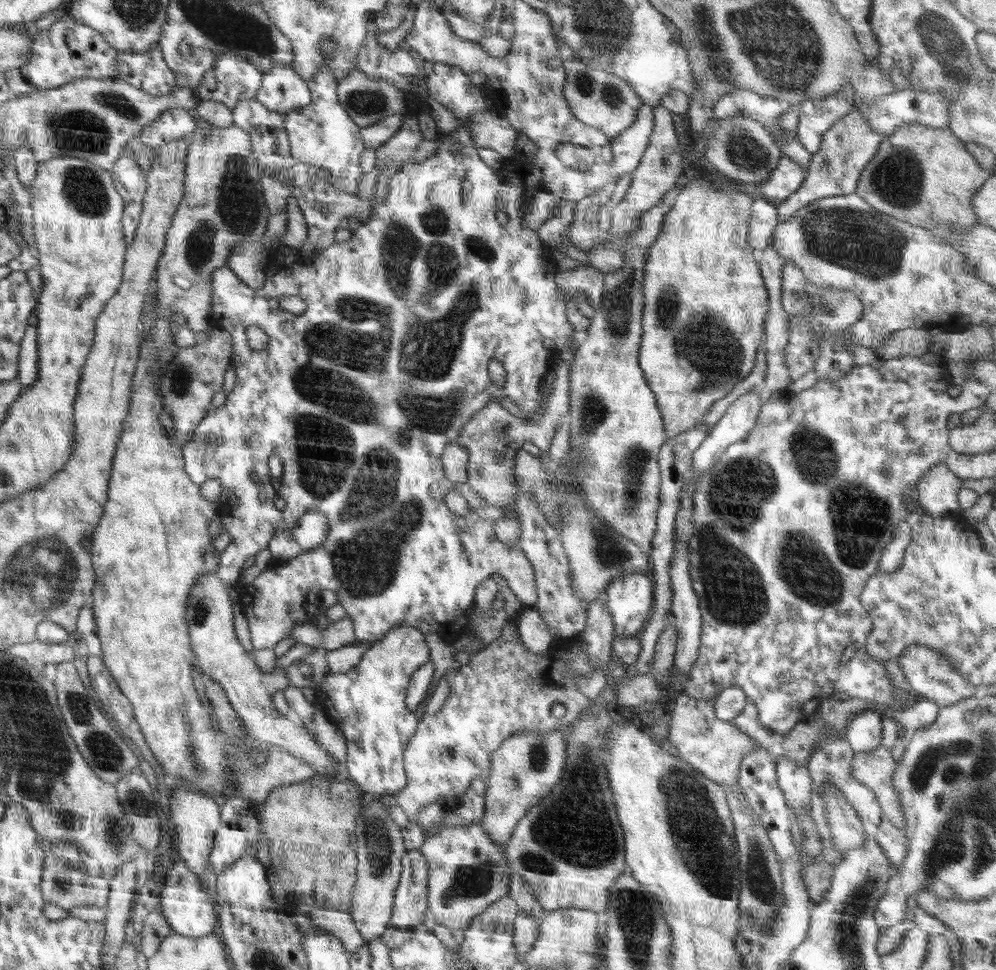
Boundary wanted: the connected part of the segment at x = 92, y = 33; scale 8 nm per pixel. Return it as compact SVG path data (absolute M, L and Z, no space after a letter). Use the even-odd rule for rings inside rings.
M68 17L52 24L33 39L31 57L20 70L37 89L60 87L76 78L114 78L118 74L114 64L116 53L117 49L112 48L100 32Z

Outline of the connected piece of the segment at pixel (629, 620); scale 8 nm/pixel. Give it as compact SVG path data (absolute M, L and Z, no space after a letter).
M629 572L624 577L615 578L602 597L614 623L613 636L639 634L653 608L651 572Z

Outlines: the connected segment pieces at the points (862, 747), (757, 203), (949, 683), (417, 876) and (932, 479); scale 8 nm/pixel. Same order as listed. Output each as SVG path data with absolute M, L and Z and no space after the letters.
M862 711L847 726L846 738L856 752L868 752L881 746L883 715L876 711Z
M757 196L752 202L748 221L749 245L753 249L766 248L771 243L778 222L777 204Z
M910 645L899 657L895 658L895 661L904 673L911 690L920 698L936 702L939 708L976 696L976 687L962 678L959 670L953 667L948 659L924 645Z
M419 849L405 853L394 895L390 927L408 929L425 923L428 909L428 863Z
M936 464L936 468L928 469L918 481L918 499L919 506L933 517L940 517L946 513L952 513L959 510L958 492L964 488L963 479L957 477L944 464Z

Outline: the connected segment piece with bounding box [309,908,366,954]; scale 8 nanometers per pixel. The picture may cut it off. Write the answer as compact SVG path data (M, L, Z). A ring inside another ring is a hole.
M314 909L309 914L315 928L334 935L344 944L346 951L351 954L358 951L366 942L362 940L350 914L336 910Z

